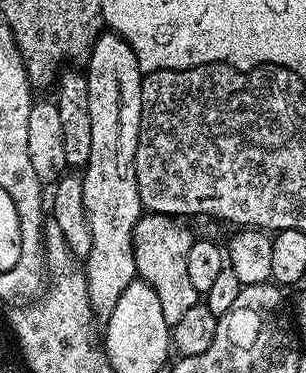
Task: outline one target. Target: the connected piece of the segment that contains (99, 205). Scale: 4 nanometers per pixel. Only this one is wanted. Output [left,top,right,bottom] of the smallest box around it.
[81,31,143,323]

